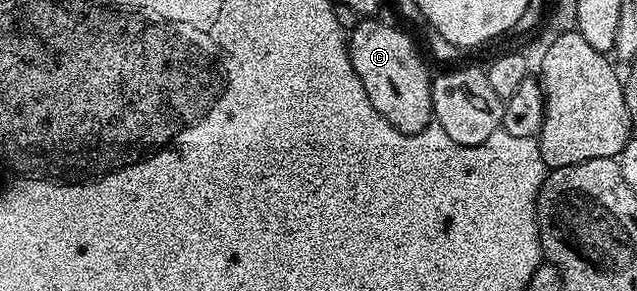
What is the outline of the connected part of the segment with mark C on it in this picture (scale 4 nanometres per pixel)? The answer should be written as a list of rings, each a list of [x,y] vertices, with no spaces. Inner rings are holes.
[[[361,19],[348,34],[351,67],[371,99],[371,107],[404,133],[418,133],[433,121],[433,83],[417,45],[401,29],[381,19]]]

